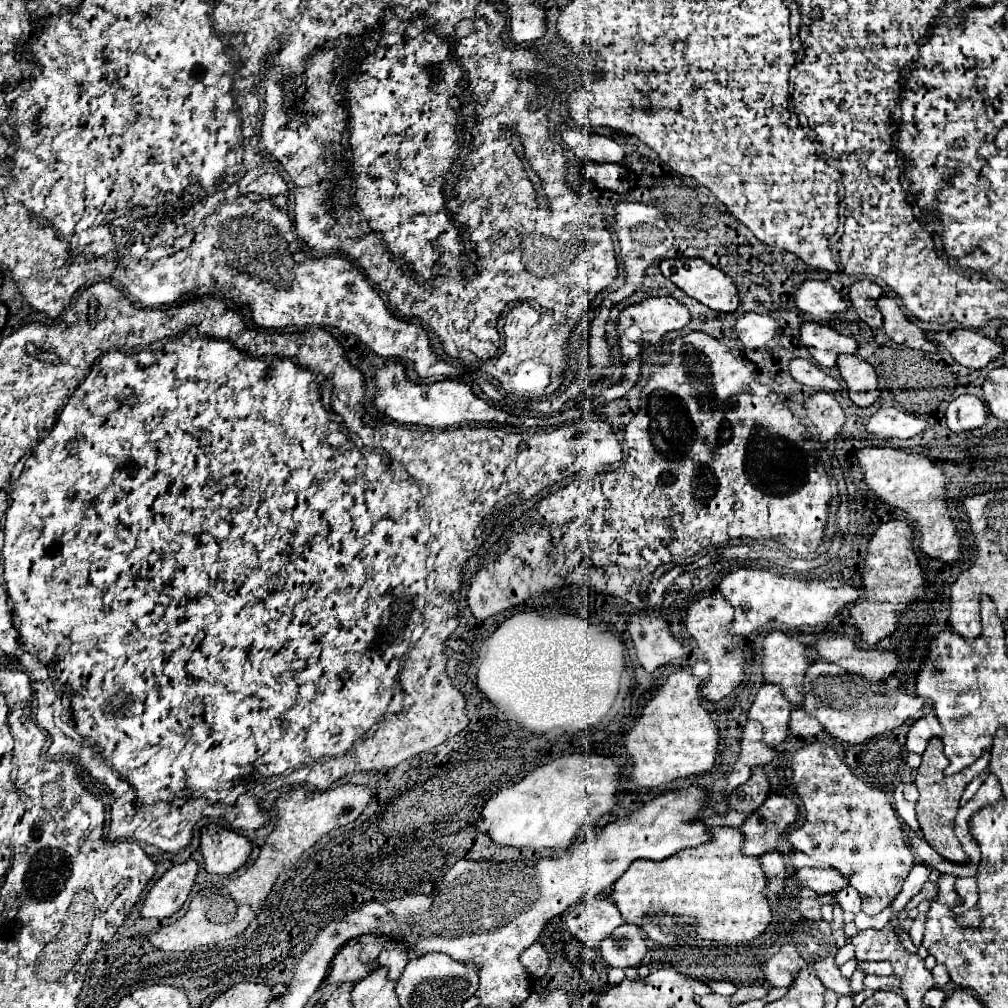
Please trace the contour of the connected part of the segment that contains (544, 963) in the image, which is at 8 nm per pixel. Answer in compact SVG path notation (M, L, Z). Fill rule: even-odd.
M534 942L532 946L528 946L528 948L522 952L522 964L524 964L524 968L530 972L532 978L540 980L540 978L546 974L546 970L548 970L548 956L546 956L542 944Z

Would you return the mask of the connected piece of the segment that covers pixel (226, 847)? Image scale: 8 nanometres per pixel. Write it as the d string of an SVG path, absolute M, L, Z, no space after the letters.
M210 824L202 834L202 856L210 874L232 874L246 864L252 844L238 832Z

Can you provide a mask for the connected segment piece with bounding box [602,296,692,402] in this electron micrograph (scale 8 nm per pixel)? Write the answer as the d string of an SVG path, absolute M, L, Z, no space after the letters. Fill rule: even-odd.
M660 296L660 298L648 298L636 306L630 306L630 308L624 308L620 312L620 322L618 322L618 332L620 332L620 352L622 352L622 362L624 362L624 370L626 370L626 376L624 380L620 380L618 384L610 386L608 390L602 392L602 398L606 402L612 402L616 398L624 398L628 394L628 390L632 388L639 379L640 364L642 364L642 346L654 346L654 348L660 348L662 342L664 342L664 336L668 332L674 332L674 330L682 330L688 322L692 320L688 308L680 302L676 302L674 298L670 296Z

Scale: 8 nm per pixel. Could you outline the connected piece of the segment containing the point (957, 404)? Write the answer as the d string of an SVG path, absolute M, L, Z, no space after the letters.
M964 394L950 402L946 410L946 424L956 434L972 432L972 430L982 428L988 416L990 416L988 406L980 398Z

